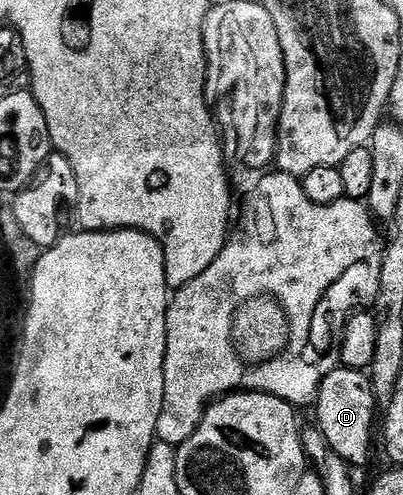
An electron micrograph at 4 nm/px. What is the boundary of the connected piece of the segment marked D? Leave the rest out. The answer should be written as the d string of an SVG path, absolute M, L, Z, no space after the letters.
M338 368L321 381L317 389L315 407L321 435L327 444L344 460L354 467L361 466L369 456L369 444L375 438L375 418L373 422L373 402L375 395L368 373L360 370Z

